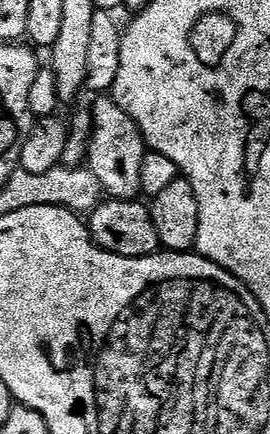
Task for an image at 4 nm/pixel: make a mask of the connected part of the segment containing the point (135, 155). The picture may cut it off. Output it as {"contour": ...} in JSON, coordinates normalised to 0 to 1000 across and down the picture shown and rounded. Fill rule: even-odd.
{"contour":[[[411,224],[359,228],[370,230],[333,247],[341,323],[326,336],[322,392],[359,424],[370,419],[385,429],[389,452],[500,461],[522,447],[526,371],[541,355],[533,318],[511,288],[433,242],[426,228]]]}

